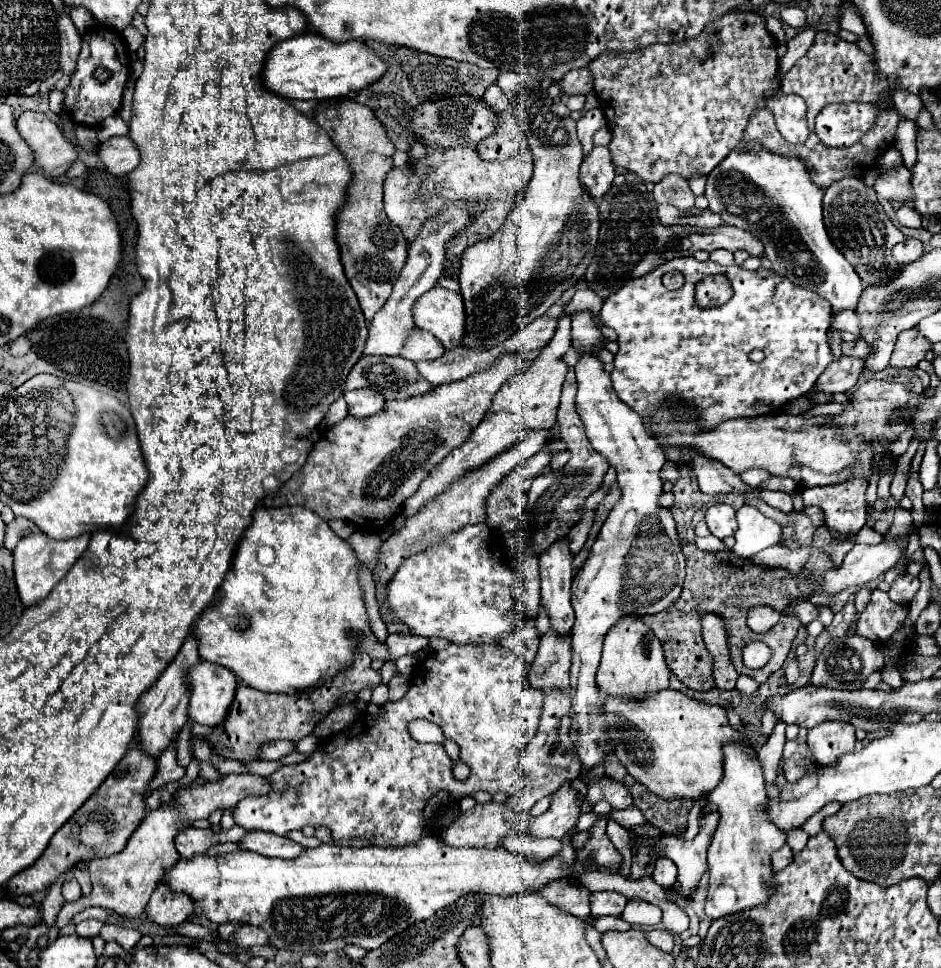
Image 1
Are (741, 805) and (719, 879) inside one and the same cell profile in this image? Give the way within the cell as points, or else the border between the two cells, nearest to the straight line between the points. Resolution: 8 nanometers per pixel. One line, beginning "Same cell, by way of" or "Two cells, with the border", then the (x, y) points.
Same cell, by way of (748, 838), (718, 877)

